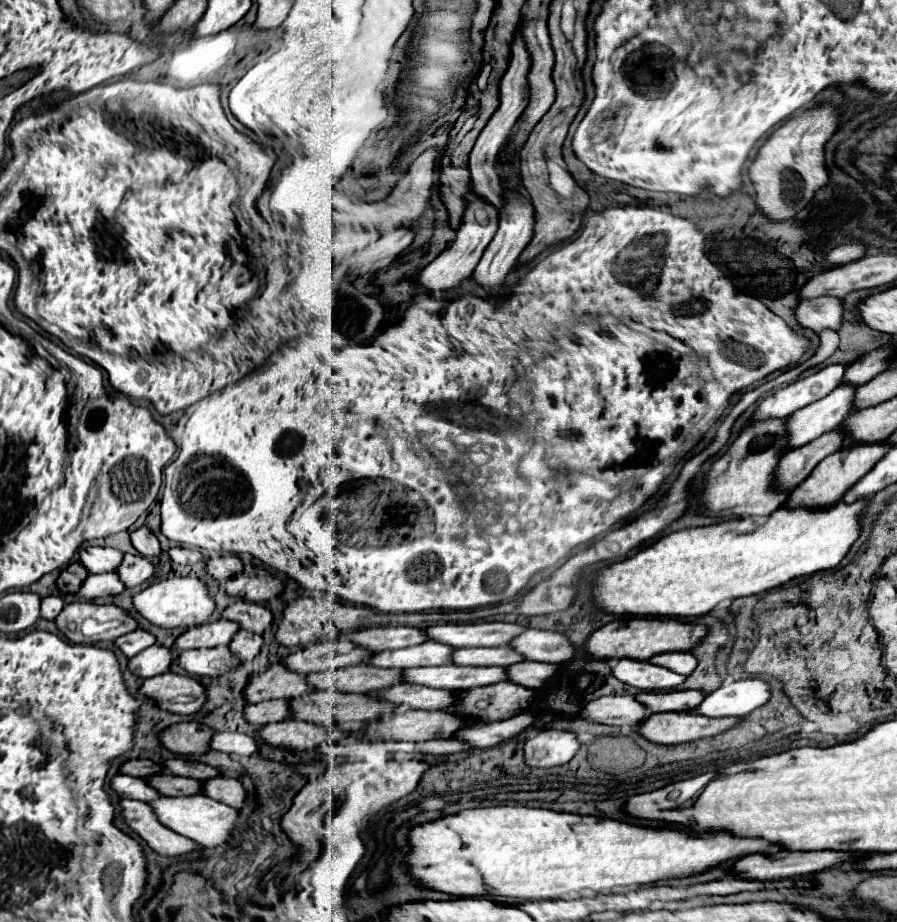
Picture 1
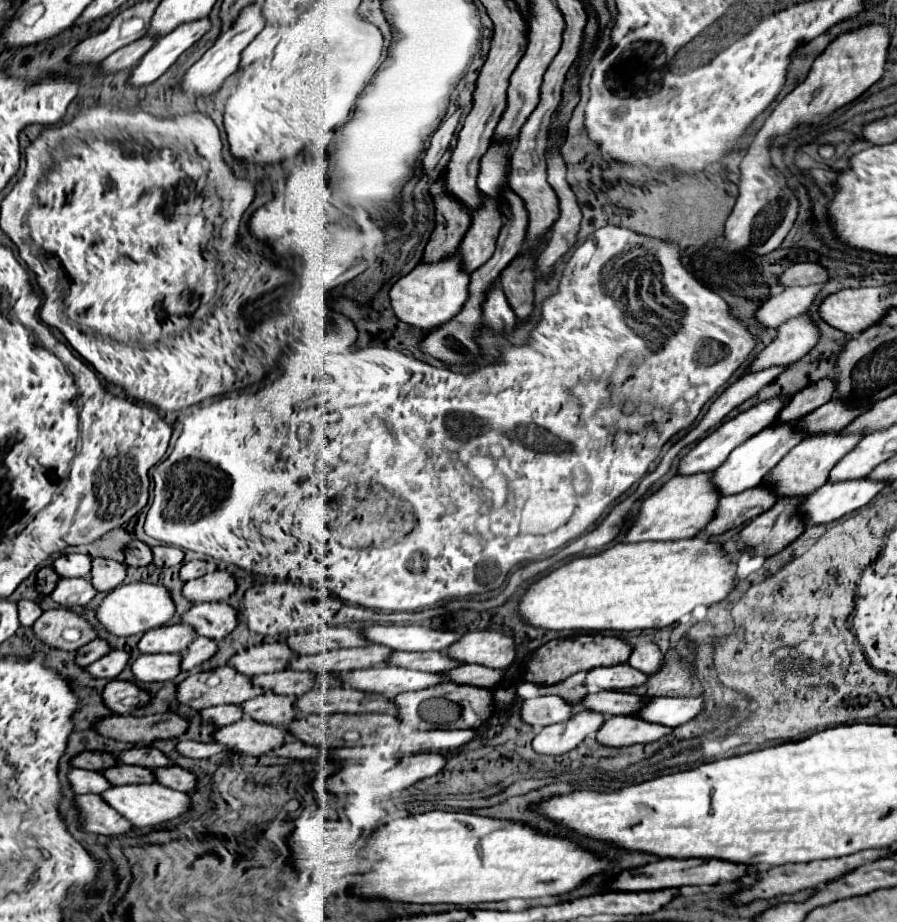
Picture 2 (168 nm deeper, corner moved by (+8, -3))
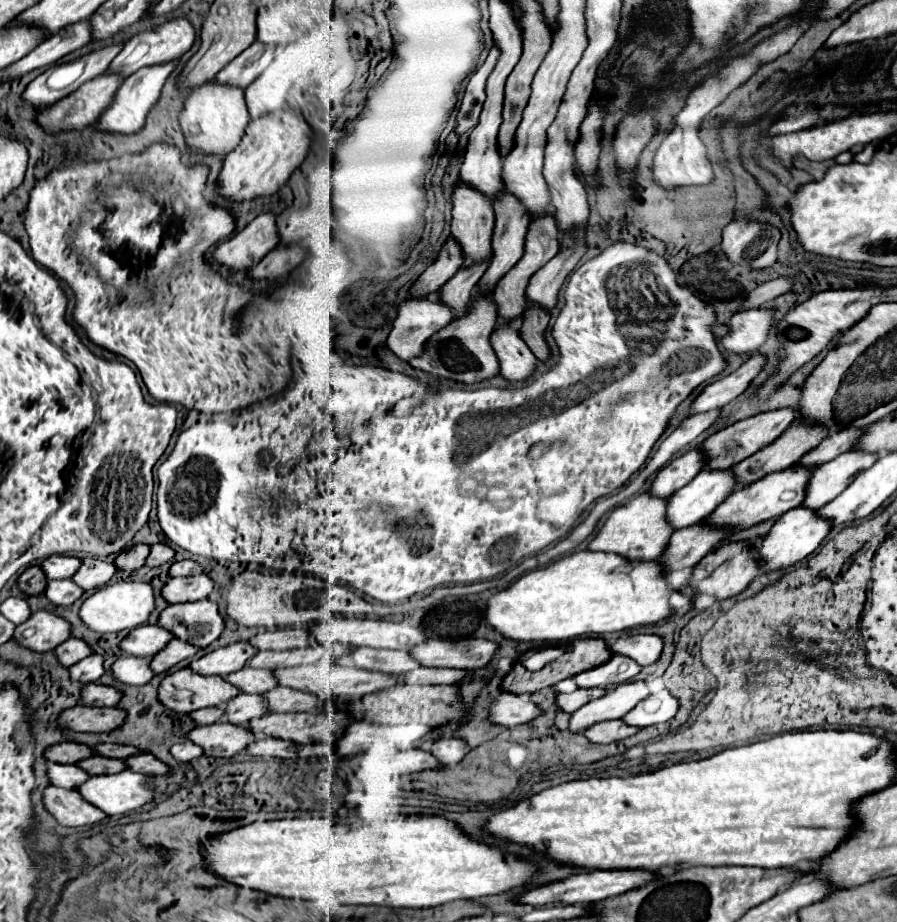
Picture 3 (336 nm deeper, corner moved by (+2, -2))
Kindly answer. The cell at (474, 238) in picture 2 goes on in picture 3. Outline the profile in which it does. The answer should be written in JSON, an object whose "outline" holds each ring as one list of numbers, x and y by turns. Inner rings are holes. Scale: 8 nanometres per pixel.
{"outline":[[482,261,470,267,462,267,454,273,452,279,448,279,444,283,444,297,448,297,448,301,452,301,452,309,456,309,458,313,464,313,464,305,468,305,468,299,472,297,476,283,480,281,480,277,484,275,484,271,488,269,490,261]]}

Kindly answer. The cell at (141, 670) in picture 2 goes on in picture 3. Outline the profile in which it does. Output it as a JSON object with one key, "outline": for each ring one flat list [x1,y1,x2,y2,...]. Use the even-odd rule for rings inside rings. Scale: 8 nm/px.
{"outline":[[122,655,114,665,114,677,128,685,146,685,156,673,150,667,152,657,134,657,134,655]]}

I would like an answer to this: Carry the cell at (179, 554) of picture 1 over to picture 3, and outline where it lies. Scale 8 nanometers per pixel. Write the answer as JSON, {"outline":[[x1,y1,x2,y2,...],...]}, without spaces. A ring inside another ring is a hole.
{"outline":[[156,543,156,545,150,547,150,555,148,555,146,565,148,565,148,567,160,567,160,565,164,565,164,563,170,563,170,561,174,559,174,555,176,555,176,551,174,551,170,545,166,545,166,543]]}

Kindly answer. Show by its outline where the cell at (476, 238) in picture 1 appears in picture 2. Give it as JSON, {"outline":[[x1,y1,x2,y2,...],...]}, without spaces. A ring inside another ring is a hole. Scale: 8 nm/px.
{"outline":[[458,254,436,264,418,264,408,276,400,278,392,286,390,290,392,310,400,322,414,326,422,334,426,334,442,326,444,322,448,322,460,312,460,308,468,298,468,282,470,282,470,276,462,270,462,262]]}

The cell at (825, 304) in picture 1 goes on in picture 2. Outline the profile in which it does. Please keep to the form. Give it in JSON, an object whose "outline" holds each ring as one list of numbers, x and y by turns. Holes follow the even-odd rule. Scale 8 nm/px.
{"outline":[[808,316,790,318,778,328,778,336,750,362,744,374,766,370,772,366,788,366,800,360,818,342,818,330]]}

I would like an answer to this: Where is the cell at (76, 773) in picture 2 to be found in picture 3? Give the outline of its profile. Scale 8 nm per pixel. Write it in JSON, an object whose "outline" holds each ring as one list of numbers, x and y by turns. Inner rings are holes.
{"outline":[[48,763,48,777,50,783,62,789,78,789,84,781,88,781,88,773,80,769,78,765,58,765,58,763]]}

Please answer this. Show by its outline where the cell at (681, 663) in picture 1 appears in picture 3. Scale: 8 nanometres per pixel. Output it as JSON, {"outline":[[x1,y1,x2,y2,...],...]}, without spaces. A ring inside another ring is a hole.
{"outline":[[632,635,628,639,620,639,614,645,610,645,612,653,628,655,638,665,646,667,660,659,662,653,662,639,658,635]]}

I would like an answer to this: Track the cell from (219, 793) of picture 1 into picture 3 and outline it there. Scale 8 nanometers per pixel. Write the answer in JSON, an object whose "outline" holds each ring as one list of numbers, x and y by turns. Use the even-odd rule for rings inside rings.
{"outline":[[144,753,144,755,136,755,136,757,128,757,126,765,132,771,150,775,150,777,164,777,170,773,170,767,166,763,162,763,160,759,156,759,152,753]]}

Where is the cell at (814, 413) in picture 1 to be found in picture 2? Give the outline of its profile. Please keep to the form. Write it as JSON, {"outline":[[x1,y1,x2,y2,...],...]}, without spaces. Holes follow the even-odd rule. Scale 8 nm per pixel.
{"outline":[[792,422,774,426,774,428,766,428,758,434,754,434,754,438,746,440,738,448,734,448,730,452,730,456,726,458,726,462,712,472,712,484,716,486,716,492,720,496,732,496,732,494,740,494,742,490,748,490,752,486,758,486,760,480,764,478,764,474,770,472,784,458,784,454,788,454,796,444,800,444,802,438,804,436,794,428]]}

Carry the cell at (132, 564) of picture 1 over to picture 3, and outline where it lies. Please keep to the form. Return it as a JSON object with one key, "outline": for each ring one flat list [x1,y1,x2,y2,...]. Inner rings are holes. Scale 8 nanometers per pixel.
{"outline":[[86,557,74,577,74,581,84,589,100,589,104,587,114,575,118,573,118,567,114,563,106,563,102,559,94,559,94,557]]}

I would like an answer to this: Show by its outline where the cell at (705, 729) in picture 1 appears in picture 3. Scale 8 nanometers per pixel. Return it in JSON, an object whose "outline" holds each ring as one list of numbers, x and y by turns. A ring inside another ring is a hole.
{"outline":[[616,719,616,721,606,721,602,725,592,725,592,729,588,729,588,733,584,733,592,743,616,743,616,741,622,741,626,737,632,737,636,735,640,729,638,727,630,727,630,725,624,725,622,719]]}

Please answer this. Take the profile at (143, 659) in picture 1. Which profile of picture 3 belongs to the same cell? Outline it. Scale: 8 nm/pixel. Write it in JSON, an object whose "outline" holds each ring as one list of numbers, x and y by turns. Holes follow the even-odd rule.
{"outline":[[98,653,86,657,84,661,72,665,68,669,72,673,72,679,74,681,82,681,82,683,94,683,94,681,98,681,106,673,106,669,104,669,104,657,98,655]]}

